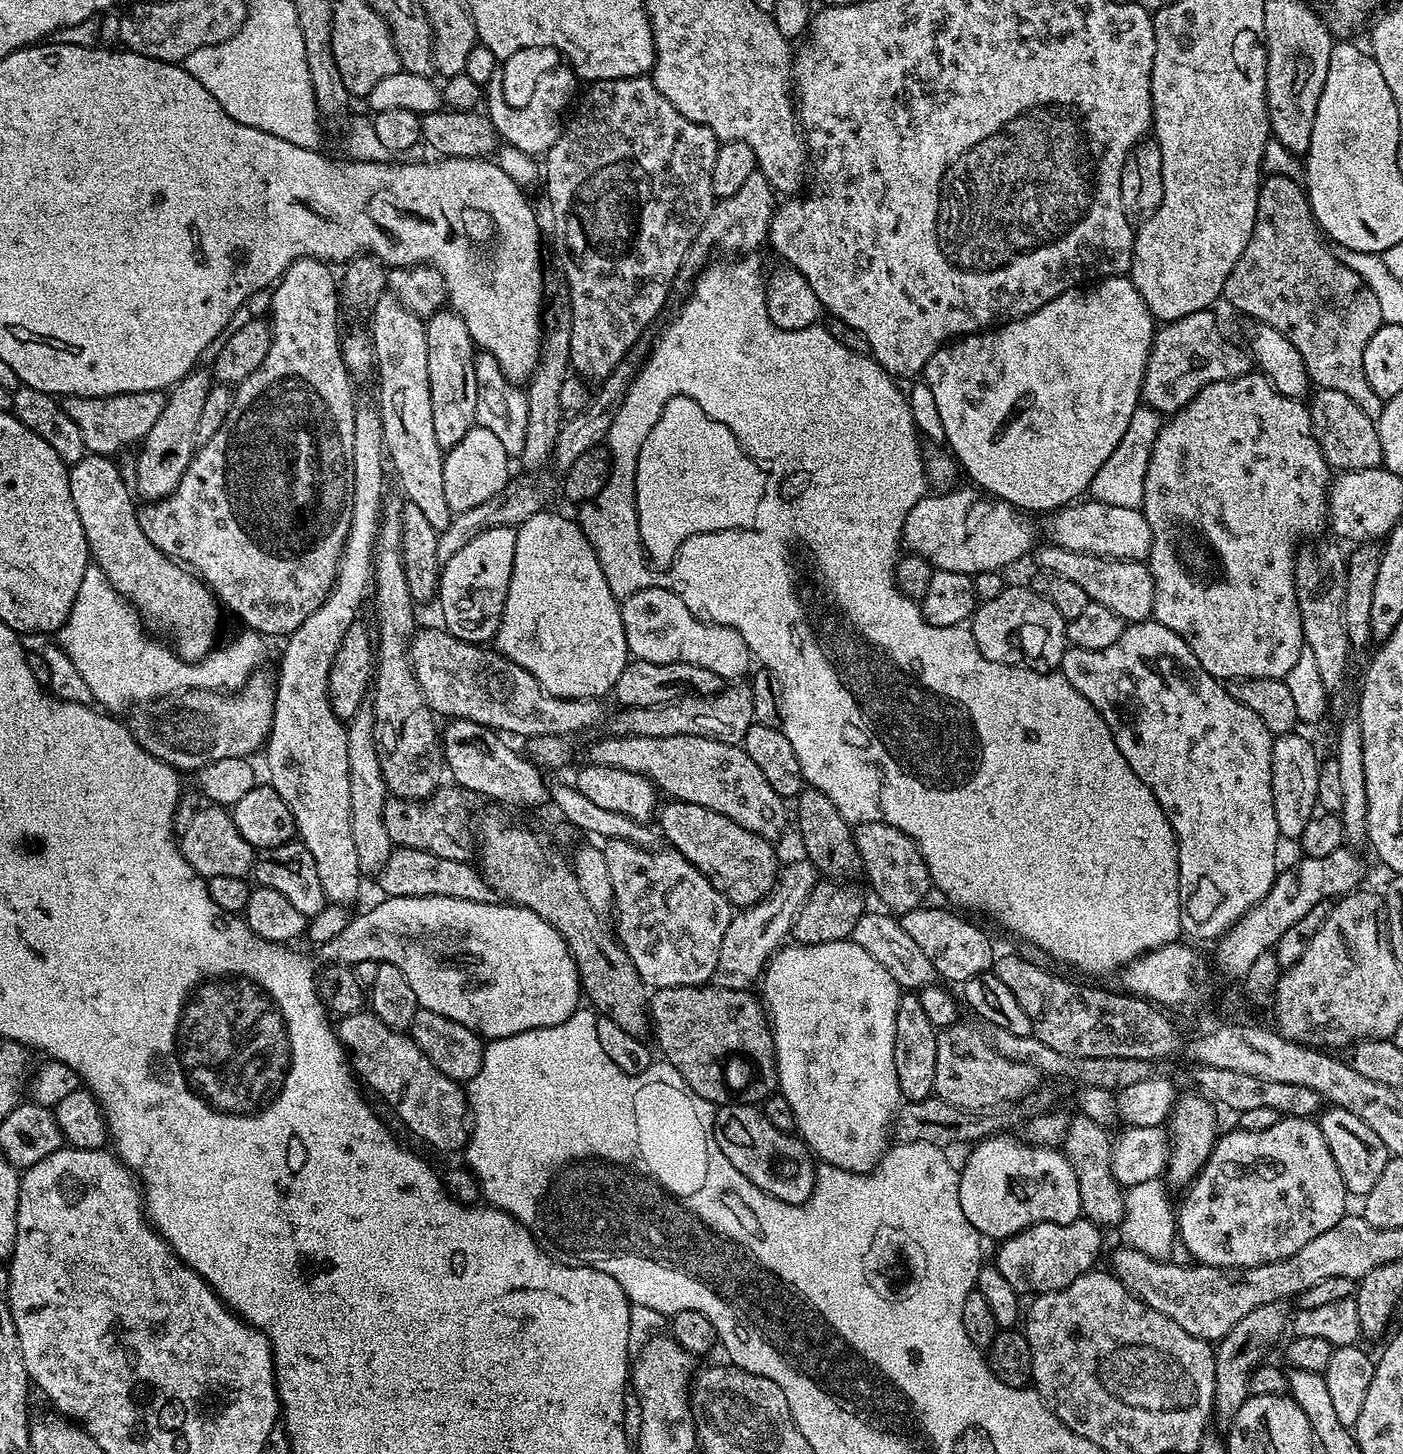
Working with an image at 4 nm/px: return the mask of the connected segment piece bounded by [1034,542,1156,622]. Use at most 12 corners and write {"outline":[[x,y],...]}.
{"outline":[[1051,542],[1035,567],[1062,574],[1125,622],[1152,616],[1147,563]]}

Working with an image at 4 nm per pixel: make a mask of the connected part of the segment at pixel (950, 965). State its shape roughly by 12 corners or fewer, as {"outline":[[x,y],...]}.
{"outline":[[921,906],[902,930],[941,981],[989,971],[992,940],[961,913]]}

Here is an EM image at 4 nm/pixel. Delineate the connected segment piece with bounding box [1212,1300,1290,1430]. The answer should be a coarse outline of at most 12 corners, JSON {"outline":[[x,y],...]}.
{"outline":[[1279,1300],[1215,1345],[1212,1415],[1231,1428],[1252,1369],[1289,1327]]}

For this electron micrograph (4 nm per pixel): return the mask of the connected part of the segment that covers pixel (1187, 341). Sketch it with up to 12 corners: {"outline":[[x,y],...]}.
{"outline":[[1214,313],[1167,321],[1140,391],[1161,414],[1244,375],[1249,353]]}

